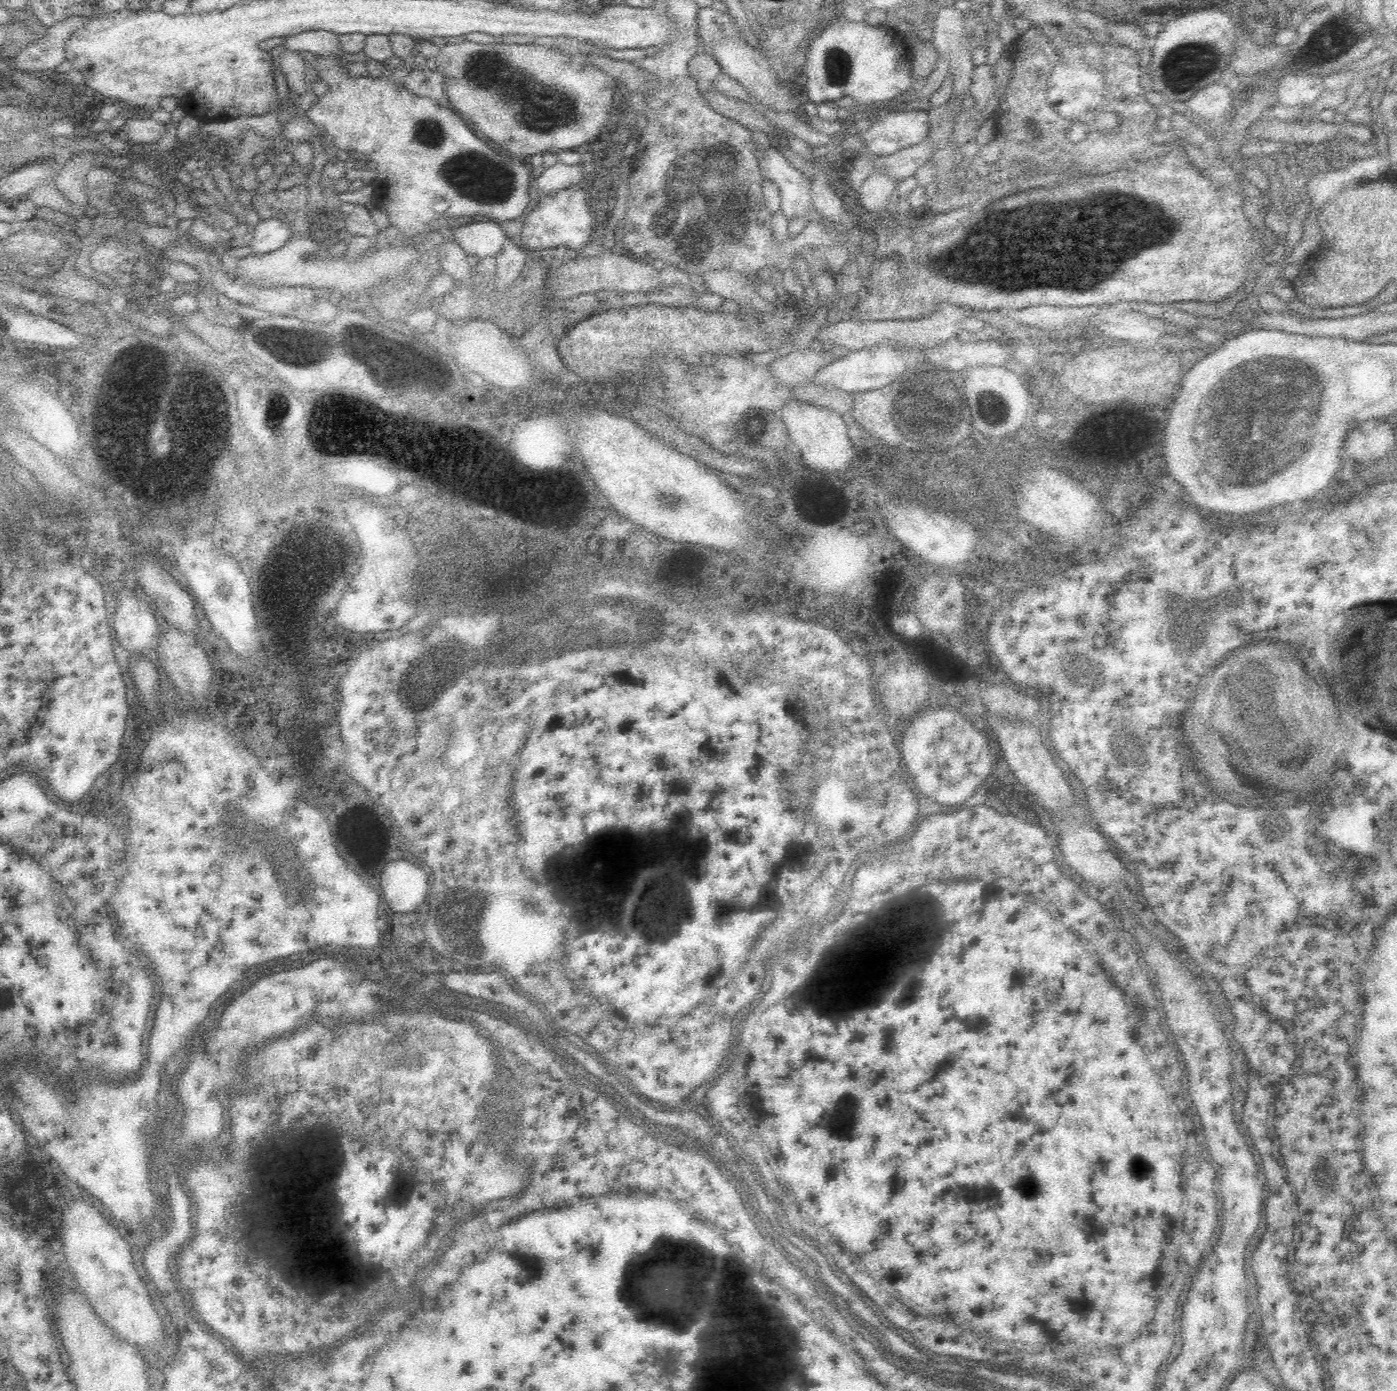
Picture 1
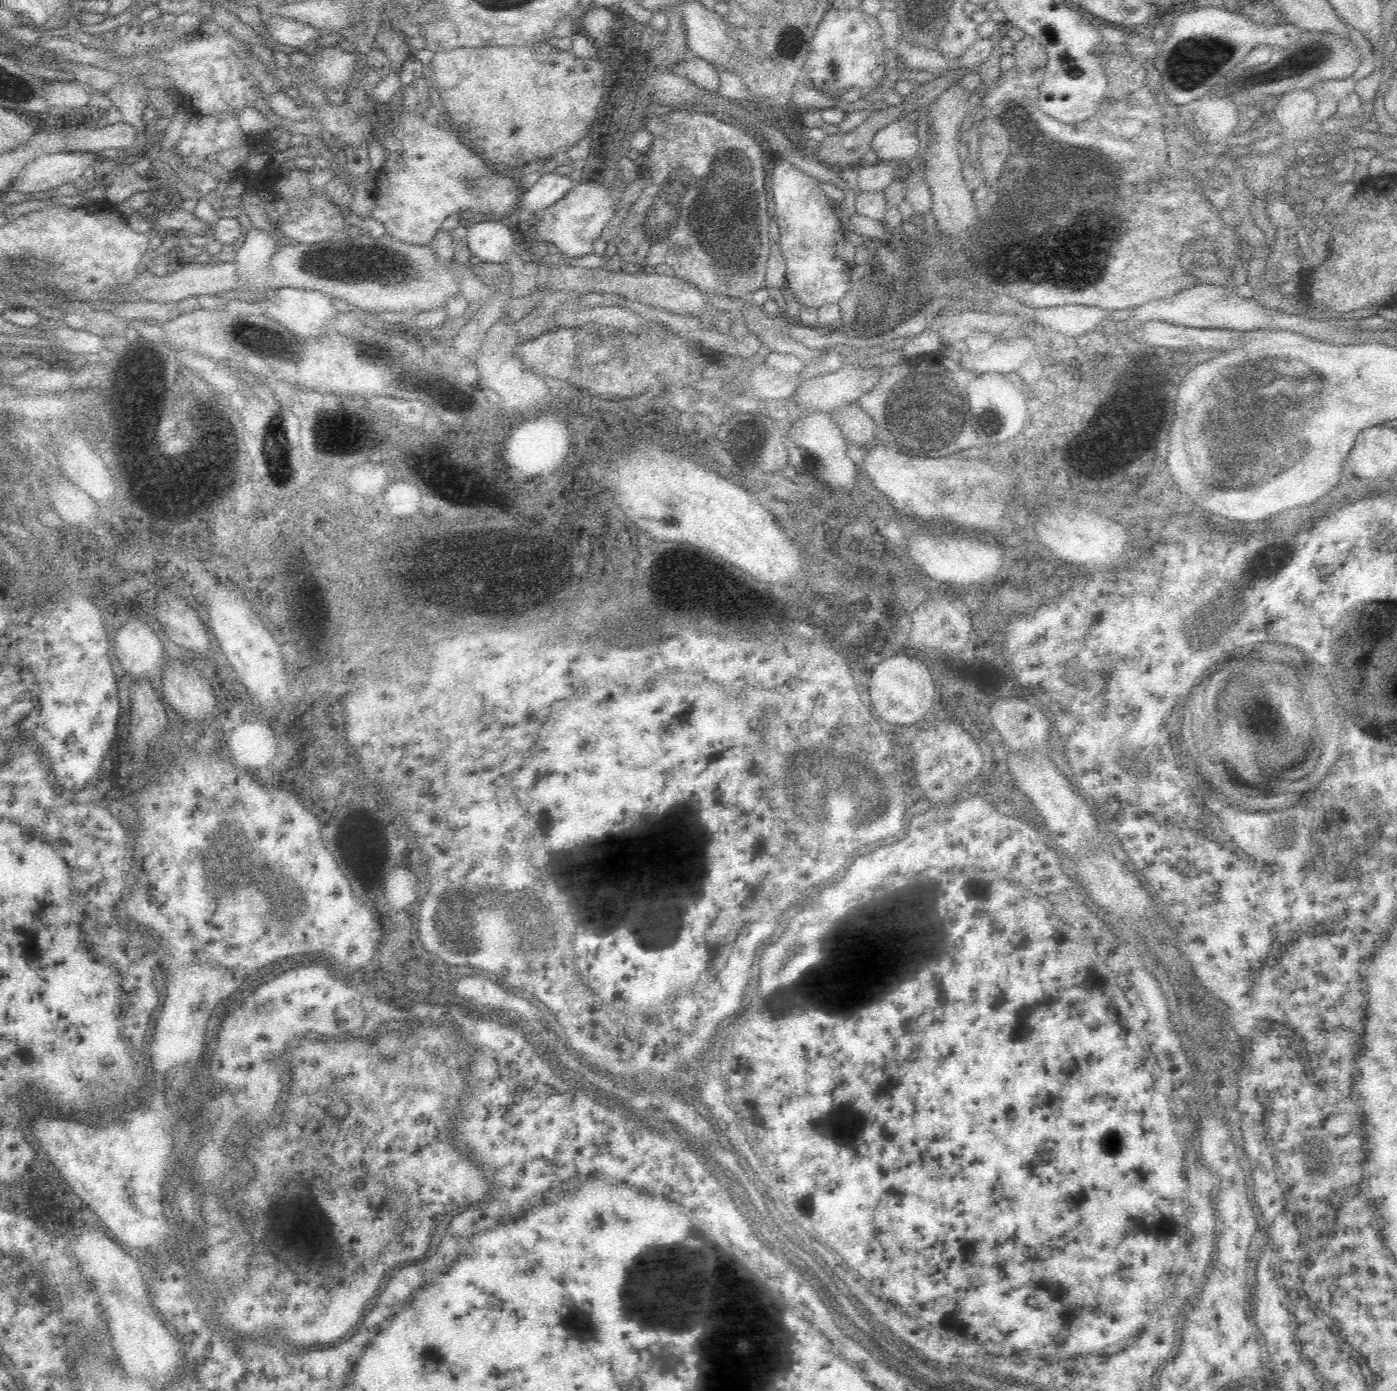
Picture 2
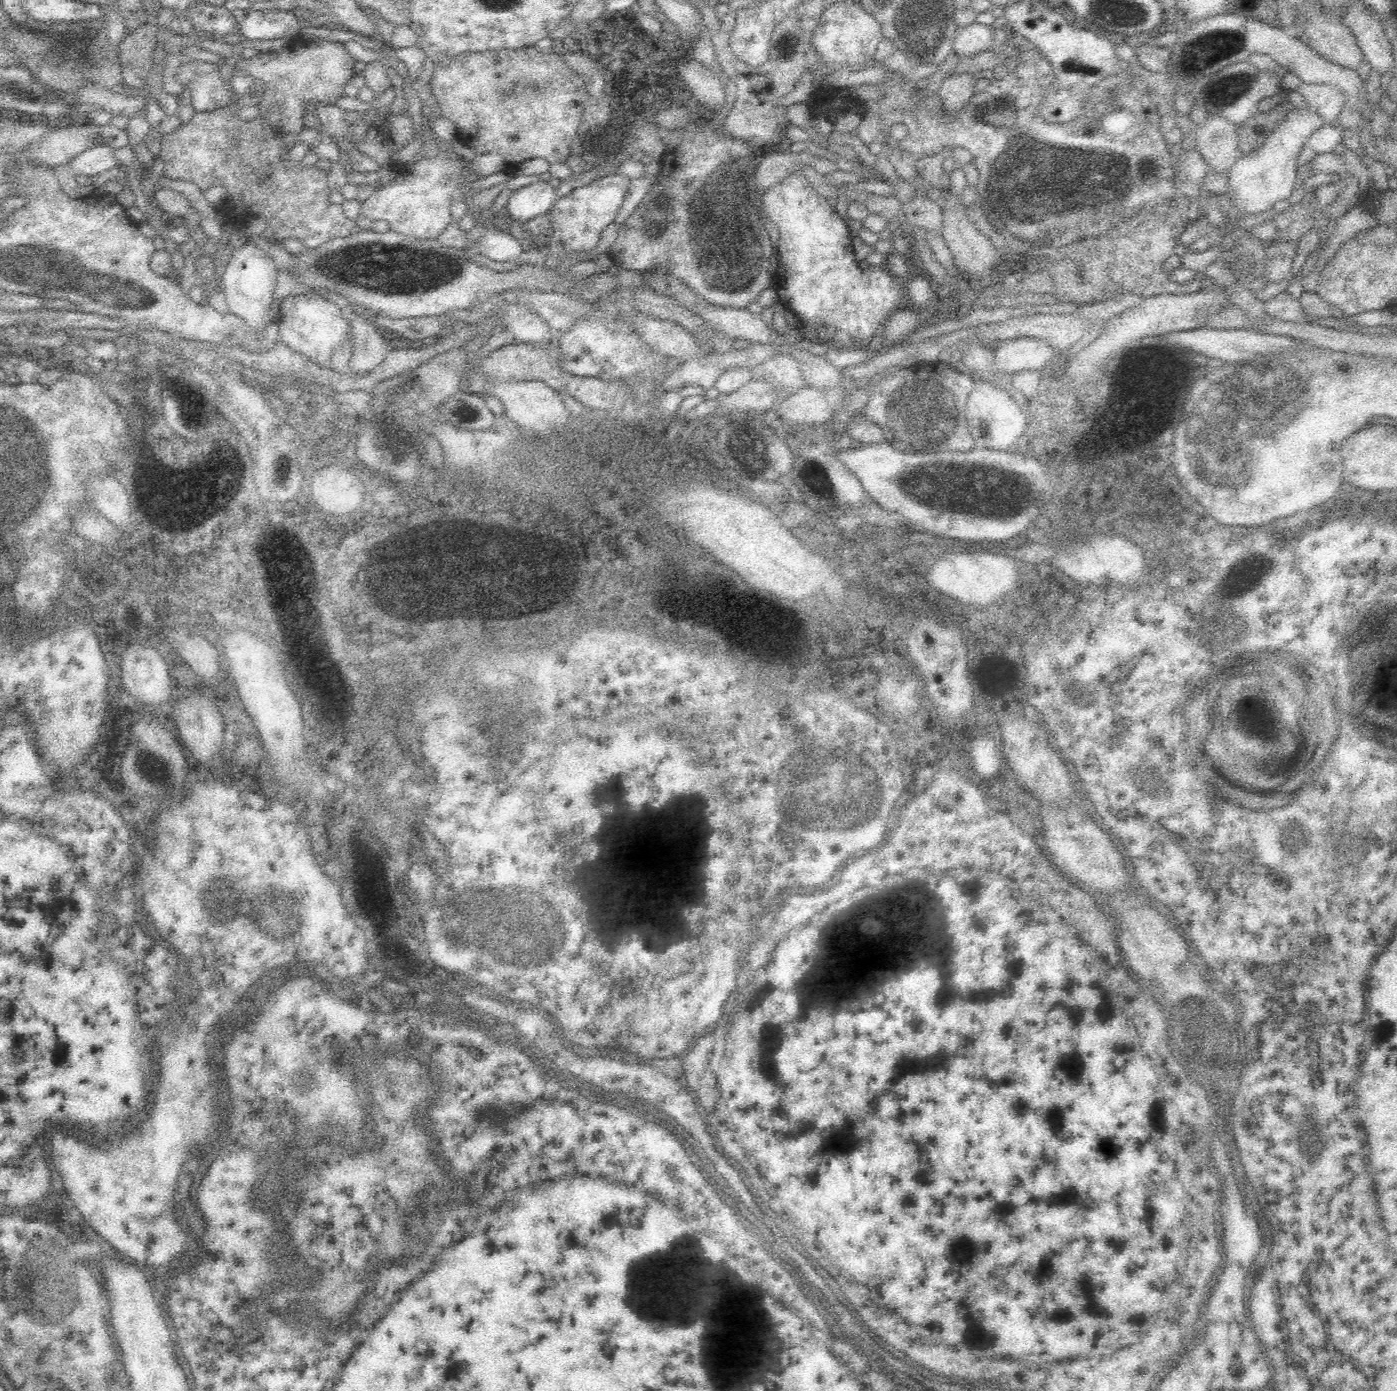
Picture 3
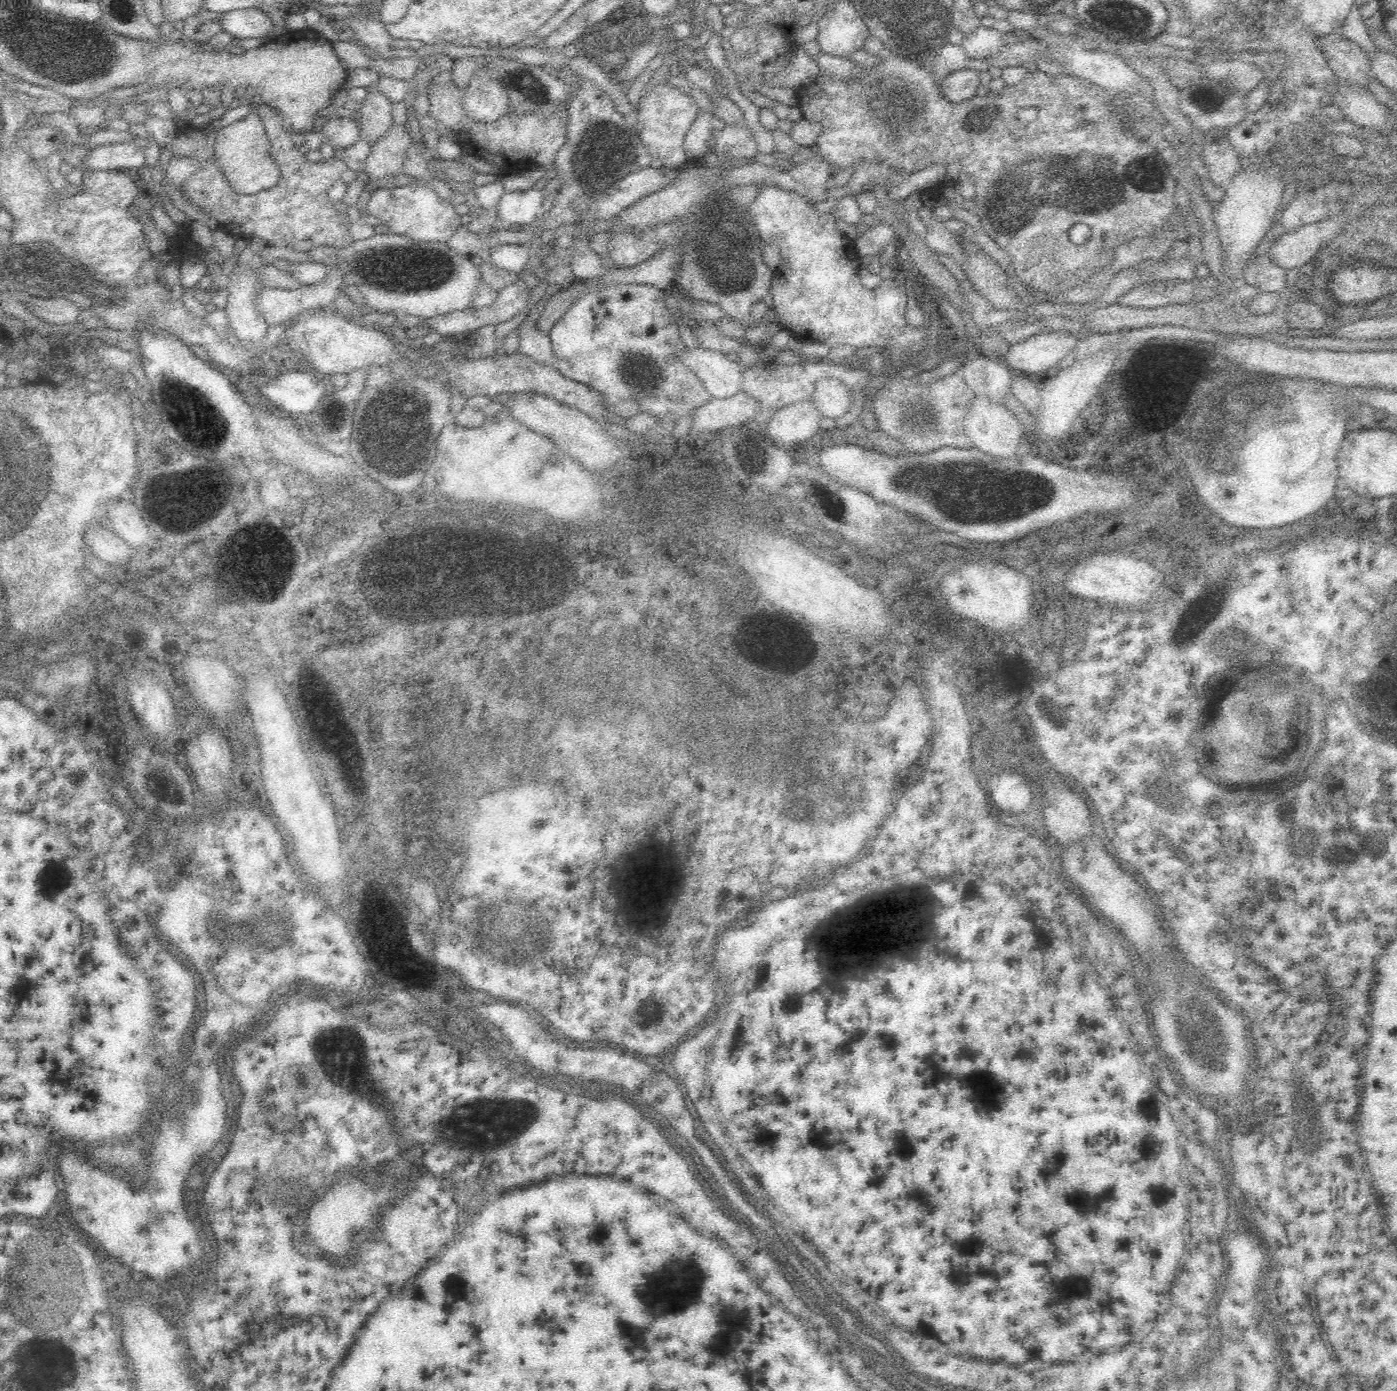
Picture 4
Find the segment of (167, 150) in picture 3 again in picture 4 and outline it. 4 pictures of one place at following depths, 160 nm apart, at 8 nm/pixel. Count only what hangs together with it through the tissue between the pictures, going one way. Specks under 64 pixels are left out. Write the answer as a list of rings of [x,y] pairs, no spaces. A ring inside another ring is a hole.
[[[233,105],[224,112],[221,118],[211,120],[207,125],[201,127],[180,130],[168,142],[167,146],[171,148],[174,156],[178,158],[186,157],[189,160],[195,159],[200,163],[198,169],[177,188],[185,198],[183,209],[194,213],[198,210],[203,210],[210,216],[211,223],[215,227],[221,228],[234,238],[242,238],[247,241],[252,238],[260,238],[268,247],[288,249],[288,246],[292,246],[294,250],[288,251],[294,252],[294,254],[296,252],[316,254],[353,244],[354,241],[350,235],[350,228],[353,226],[353,223],[348,219],[348,214],[340,215],[340,212],[336,211],[335,203],[328,198],[327,192],[336,181],[344,181],[347,186],[360,175],[348,169],[348,166],[340,159],[341,150],[334,149],[334,155],[328,160],[322,160],[316,162],[316,164],[309,162],[300,152],[300,148],[292,141],[291,133],[283,128],[282,119],[279,118],[279,114],[276,114],[273,109],[260,107],[258,112],[263,120],[263,126],[265,126],[265,132],[270,141],[270,155],[273,156],[274,162],[277,163],[278,170],[280,170],[280,178],[272,188],[253,195],[241,195],[234,191],[228,179],[226,179],[226,175],[219,170],[216,160],[212,156],[212,144],[215,144],[218,130],[233,124],[238,119],[243,119],[245,111],[246,109]]]

